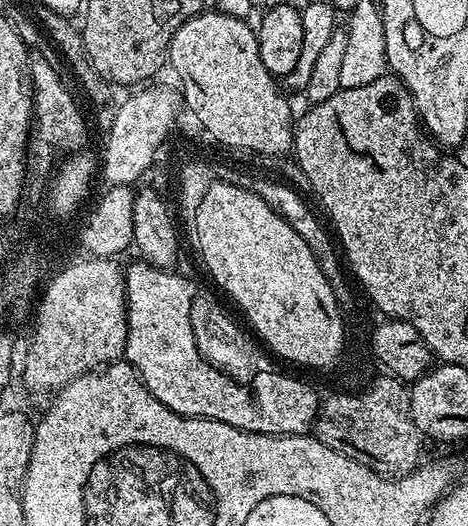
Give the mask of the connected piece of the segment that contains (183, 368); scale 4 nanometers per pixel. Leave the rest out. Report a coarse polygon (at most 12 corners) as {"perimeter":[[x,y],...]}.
{"perimeter":[[124,271],[123,358],[174,413],[263,435],[313,430],[300,379],[244,386],[200,355],[198,288]]}

